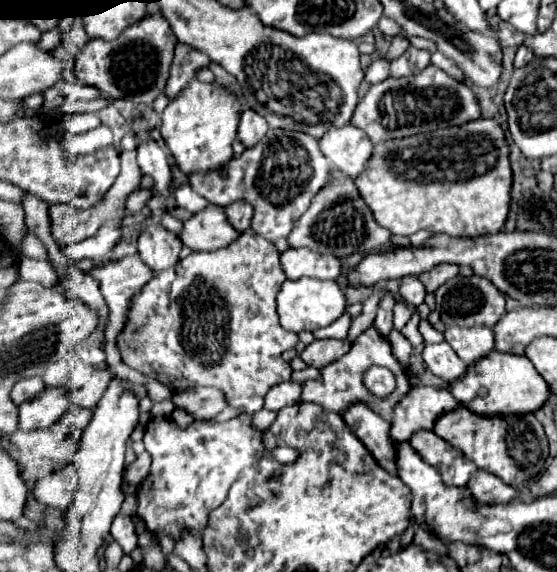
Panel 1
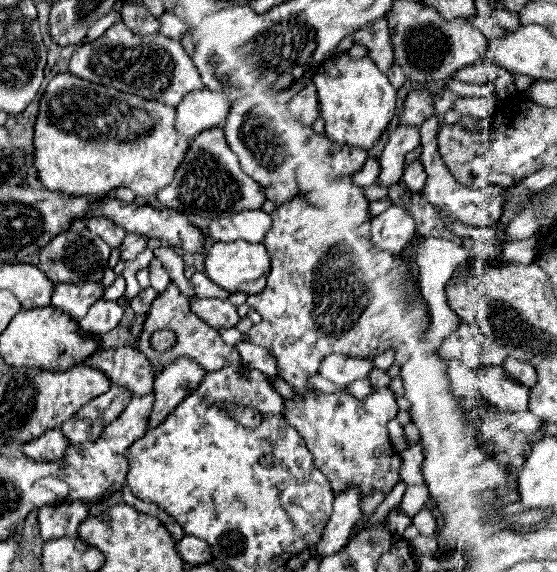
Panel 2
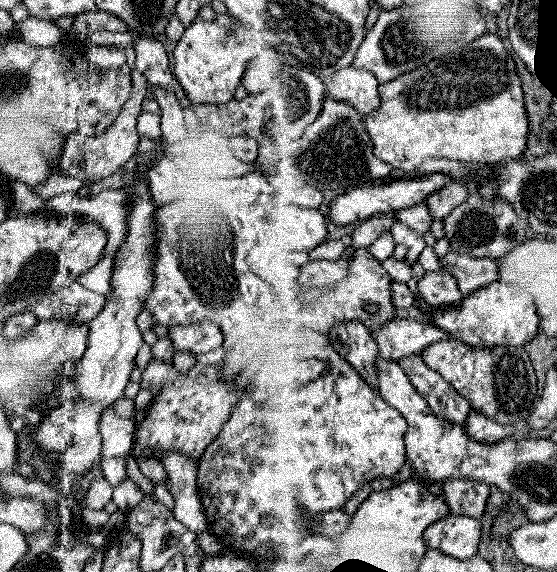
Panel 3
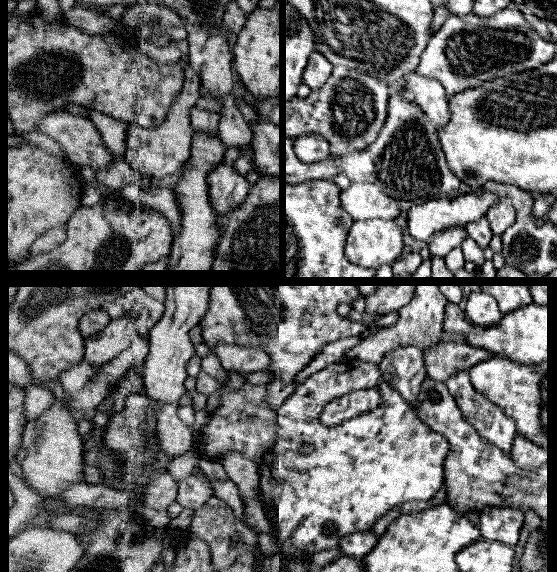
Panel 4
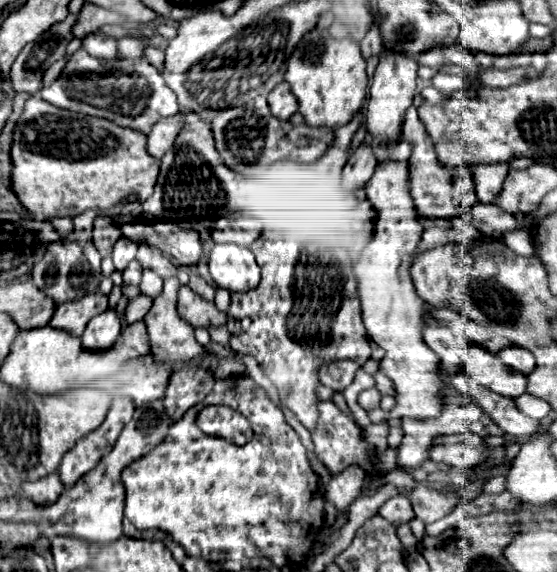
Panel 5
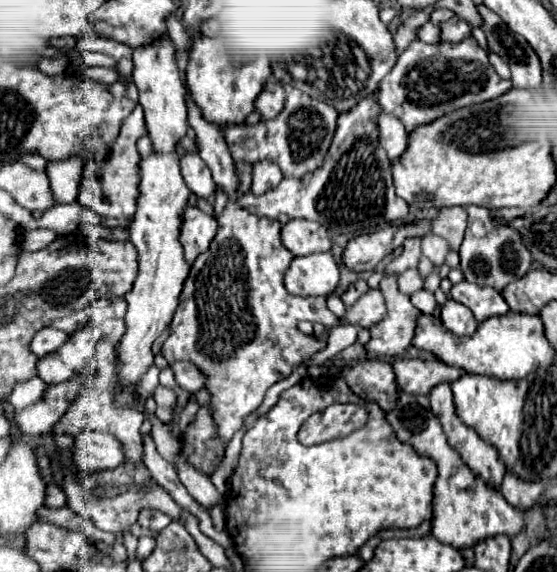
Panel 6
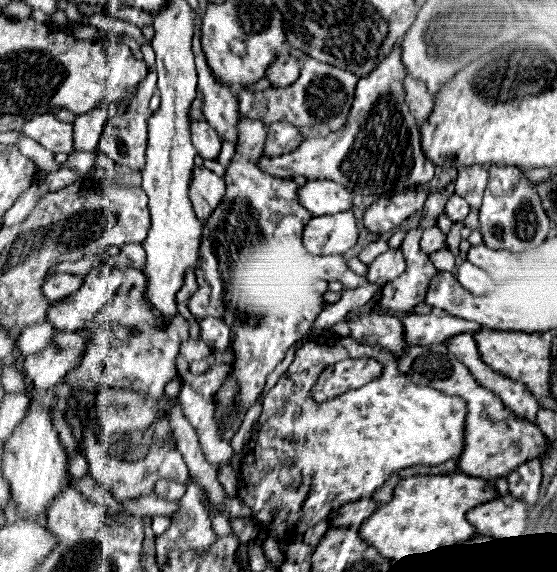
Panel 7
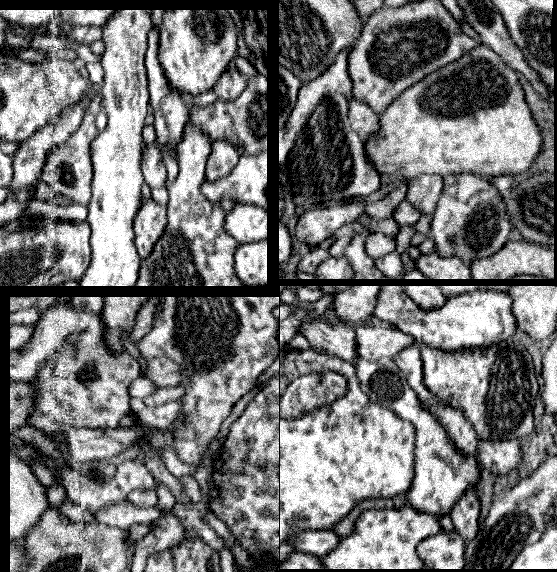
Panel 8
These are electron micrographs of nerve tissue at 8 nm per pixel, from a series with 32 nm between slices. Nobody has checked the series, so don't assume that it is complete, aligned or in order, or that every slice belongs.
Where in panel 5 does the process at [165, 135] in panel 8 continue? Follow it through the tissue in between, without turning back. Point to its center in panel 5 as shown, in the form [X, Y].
[191, 186]

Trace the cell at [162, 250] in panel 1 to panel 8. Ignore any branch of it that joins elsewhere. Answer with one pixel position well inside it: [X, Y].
[149, 225]

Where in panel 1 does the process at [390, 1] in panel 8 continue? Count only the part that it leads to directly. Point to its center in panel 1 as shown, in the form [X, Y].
[379, 71]

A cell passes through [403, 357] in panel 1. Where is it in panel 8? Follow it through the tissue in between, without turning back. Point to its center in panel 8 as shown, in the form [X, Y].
[391, 264]

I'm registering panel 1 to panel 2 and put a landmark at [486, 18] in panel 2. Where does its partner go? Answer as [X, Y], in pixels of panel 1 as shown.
[74, 35]

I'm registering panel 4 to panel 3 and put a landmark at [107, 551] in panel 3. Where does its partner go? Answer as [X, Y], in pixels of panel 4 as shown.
[172, 551]

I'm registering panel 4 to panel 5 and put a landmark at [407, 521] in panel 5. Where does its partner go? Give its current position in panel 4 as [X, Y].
[183, 504]

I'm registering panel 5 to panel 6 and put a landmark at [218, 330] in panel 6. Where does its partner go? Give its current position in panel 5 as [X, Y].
[316, 329]

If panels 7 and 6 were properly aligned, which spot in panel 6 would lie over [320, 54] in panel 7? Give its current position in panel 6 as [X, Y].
[303, 85]

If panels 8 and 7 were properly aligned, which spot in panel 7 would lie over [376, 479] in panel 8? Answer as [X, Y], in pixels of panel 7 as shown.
[418, 449]

